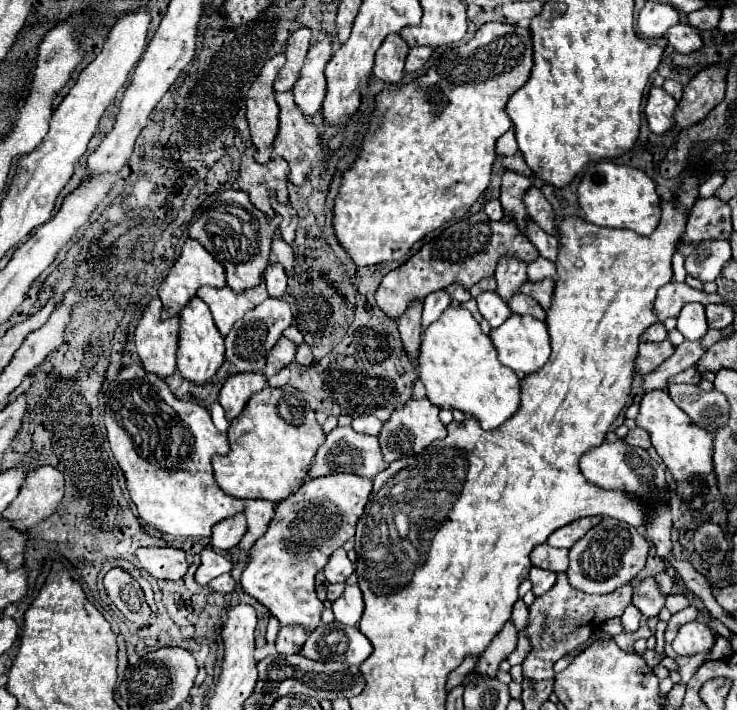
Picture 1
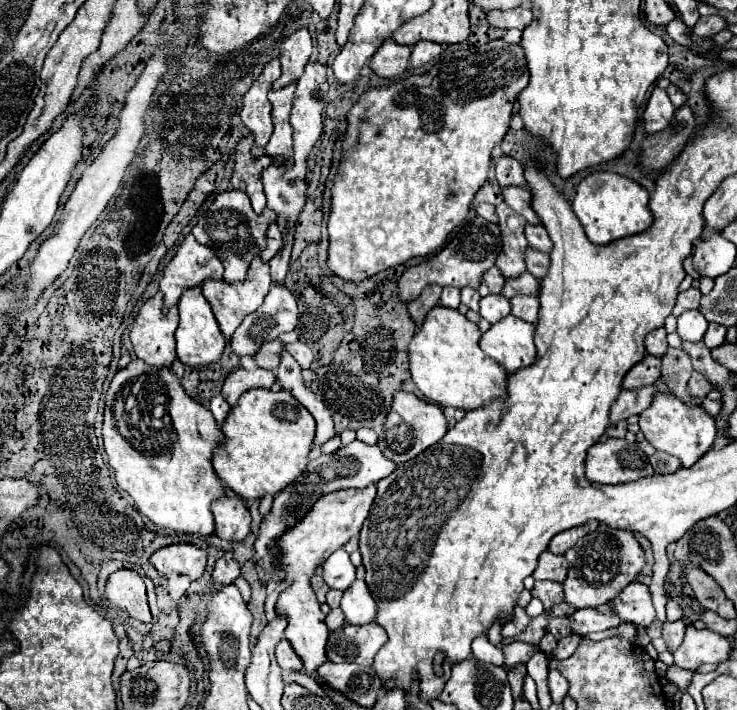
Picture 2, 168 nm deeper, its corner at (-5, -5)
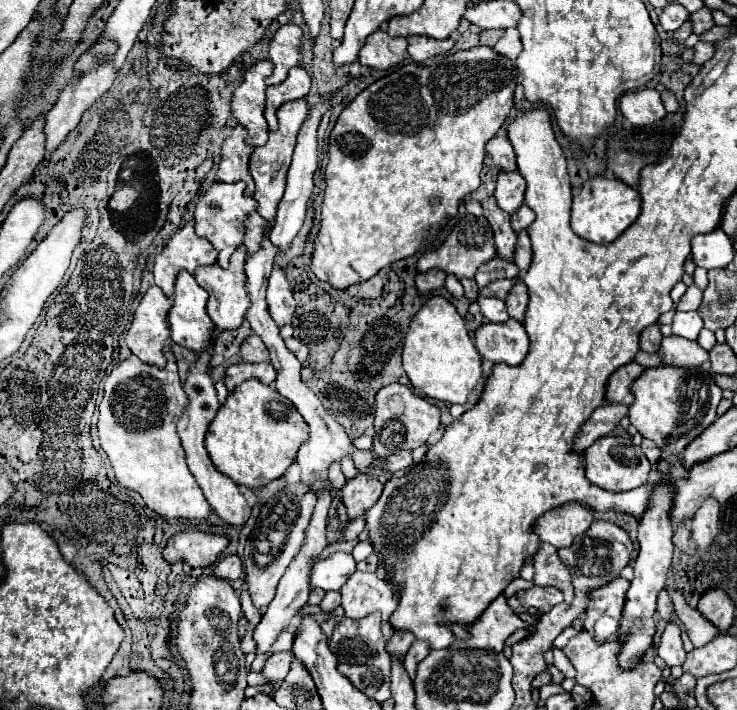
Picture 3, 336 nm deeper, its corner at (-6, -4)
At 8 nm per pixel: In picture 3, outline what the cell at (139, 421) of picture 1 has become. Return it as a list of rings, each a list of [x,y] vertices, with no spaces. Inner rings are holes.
[[[168,349],[164,355],[168,361],[164,369],[140,363],[136,355],[130,355],[112,369],[98,405],[98,437],[112,463],[116,481],[140,493],[150,511],[166,519],[200,521],[208,517],[210,505],[188,471],[176,431],[188,397],[184,395],[172,351]]]

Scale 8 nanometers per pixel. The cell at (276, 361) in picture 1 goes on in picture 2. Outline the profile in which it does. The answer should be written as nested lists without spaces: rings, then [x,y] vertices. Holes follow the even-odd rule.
[[[269,340],[265,342],[257,354],[253,356],[255,364],[259,368],[267,368],[267,370],[275,370],[277,364],[279,364],[279,356],[281,356],[281,350],[283,350],[283,344],[279,340]]]

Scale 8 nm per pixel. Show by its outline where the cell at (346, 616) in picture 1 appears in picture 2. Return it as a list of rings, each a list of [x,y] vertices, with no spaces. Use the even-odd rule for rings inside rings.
[[[355,580],[341,598],[341,610],[345,612],[347,624],[369,624],[377,616],[377,602],[373,600],[365,580]]]

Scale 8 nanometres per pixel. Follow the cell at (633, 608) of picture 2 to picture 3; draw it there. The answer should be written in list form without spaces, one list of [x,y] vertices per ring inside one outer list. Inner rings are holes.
[[[618,577],[618,579],[610,581],[608,585],[596,589],[592,593],[592,601],[590,601],[588,609],[586,609],[584,629],[586,629],[586,625],[594,627],[596,619],[602,617],[602,615],[610,615],[610,617],[620,619],[620,615],[624,611],[624,595],[628,591],[628,585],[630,585],[630,581]]]

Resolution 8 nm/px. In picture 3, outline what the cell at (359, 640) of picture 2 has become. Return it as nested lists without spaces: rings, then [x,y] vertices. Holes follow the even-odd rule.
[[[380,613],[358,621],[344,617],[330,637],[330,649],[340,663],[372,665],[382,671],[384,679],[390,679],[390,655],[380,631]]]

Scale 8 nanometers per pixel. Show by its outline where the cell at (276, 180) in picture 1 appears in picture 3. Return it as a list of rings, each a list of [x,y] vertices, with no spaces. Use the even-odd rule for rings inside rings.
[[[238,125],[232,131],[232,135],[224,141],[218,177],[220,177],[220,181],[228,181],[228,163],[236,163],[234,165],[234,181],[244,181],[248,197],[254,197],[254,179],[248,171],[248,159],[254,149],[250,145],[246,145],[246,141],[244,141],[246,137],[248,137],[248,131],[244,131],[244,127]]]

